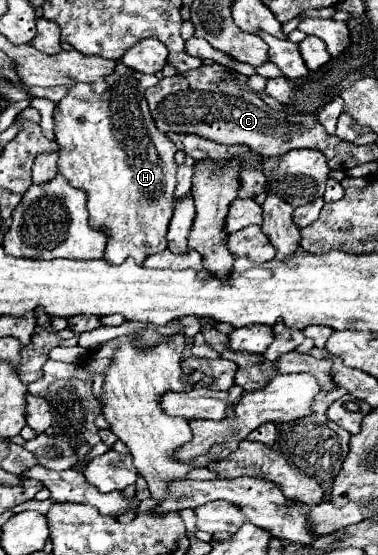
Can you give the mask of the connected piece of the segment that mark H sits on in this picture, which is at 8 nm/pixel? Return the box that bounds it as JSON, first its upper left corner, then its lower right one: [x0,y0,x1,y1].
[54,61,178,265]

